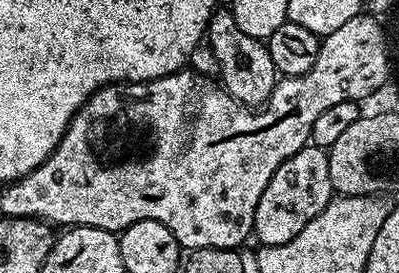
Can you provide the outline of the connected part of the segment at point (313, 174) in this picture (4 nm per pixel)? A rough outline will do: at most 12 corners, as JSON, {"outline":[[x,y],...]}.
{"outline":[[327,155],[277,166],[255,211],[260,245],[297,238],[333,199]]}

